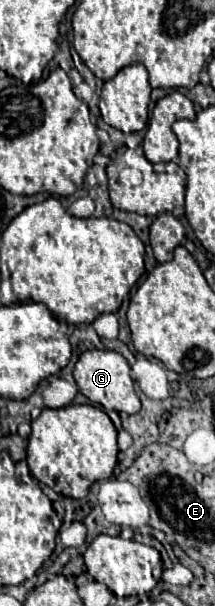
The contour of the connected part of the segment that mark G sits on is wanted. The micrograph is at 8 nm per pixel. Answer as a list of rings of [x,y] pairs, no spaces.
[[[88,350],[84,352],[74,368],[74,380],[78,384],[78,390],[90,400],[92,404],[98,404],[104,410],[116,410],[126,414],[138,414],[140,412],[140,400],[134,392],[134,380],[130,378],[130,366],[126,358],[112,350]]]

